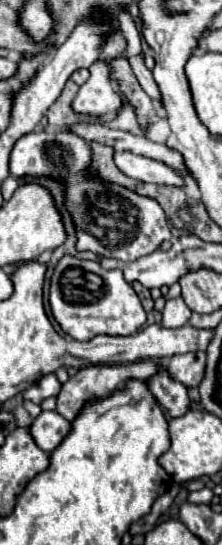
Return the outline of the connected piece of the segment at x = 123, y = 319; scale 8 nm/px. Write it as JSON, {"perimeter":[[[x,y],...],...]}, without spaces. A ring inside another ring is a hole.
{"perimeter":[[[63,256],[57,262],[51,278],[49,304],[61,330],[75,340],[91,340],[95,336],[131,336],[147,322],[147,314],[131,284],[125,282],[121,270],[103,270],[99,262],[77,260],[73,256]],[[85,272],[101,276],[103,286],[87,282]]]}

